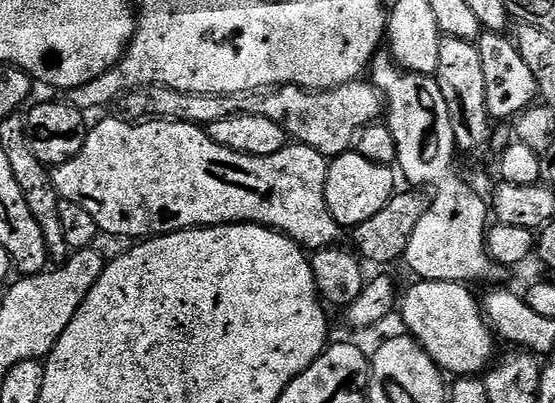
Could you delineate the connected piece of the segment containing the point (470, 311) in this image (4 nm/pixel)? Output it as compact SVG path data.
M419 280L408 290L402 293L401 303L398 305L398 315L403 315L403 324L406 331L420 346L433 358L433 362L444 373L452 377L479 376L486 373L496 359L495 344L496 337L491 331L491 325L487 323L480 301L470 292L466 283L457 280Z

